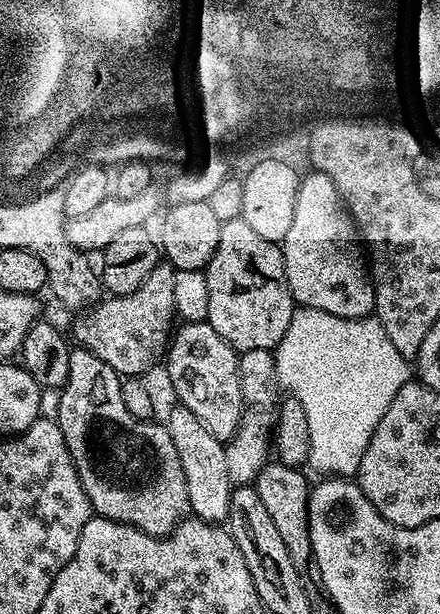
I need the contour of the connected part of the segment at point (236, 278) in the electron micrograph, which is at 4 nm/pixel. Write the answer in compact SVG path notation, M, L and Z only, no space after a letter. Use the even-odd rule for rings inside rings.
M241 217L220 225L218 249L206 268L206 289L210 289L210 309L206 322L237 353L250 349L272 351L290 329L294 304L286 281L283 250L258 237Z

